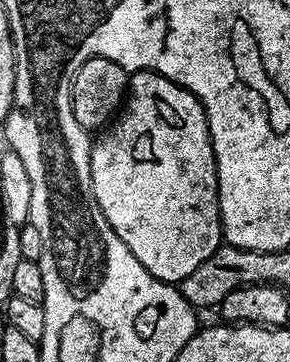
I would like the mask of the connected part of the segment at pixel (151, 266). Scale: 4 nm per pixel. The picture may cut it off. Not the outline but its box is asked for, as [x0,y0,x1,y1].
[91,71,224,285]

